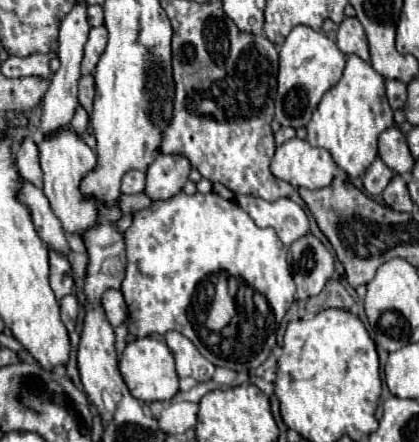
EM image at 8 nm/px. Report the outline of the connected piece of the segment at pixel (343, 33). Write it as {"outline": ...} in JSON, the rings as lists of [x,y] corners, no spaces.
{"outline":[[[345,18],[337,30],[337,46],[343,54],[357,54],[361,60],[369,60],[369,46],[363,26],[357,18]]]}

